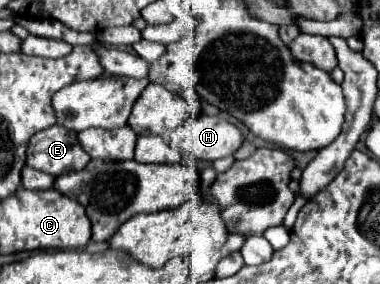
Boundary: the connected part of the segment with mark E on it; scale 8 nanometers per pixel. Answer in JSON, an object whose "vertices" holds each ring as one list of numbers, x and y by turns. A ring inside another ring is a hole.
{"vertices":[[57,124,35,134,27,146,27,166,53,176,83,170,89,160,77,134]]}

